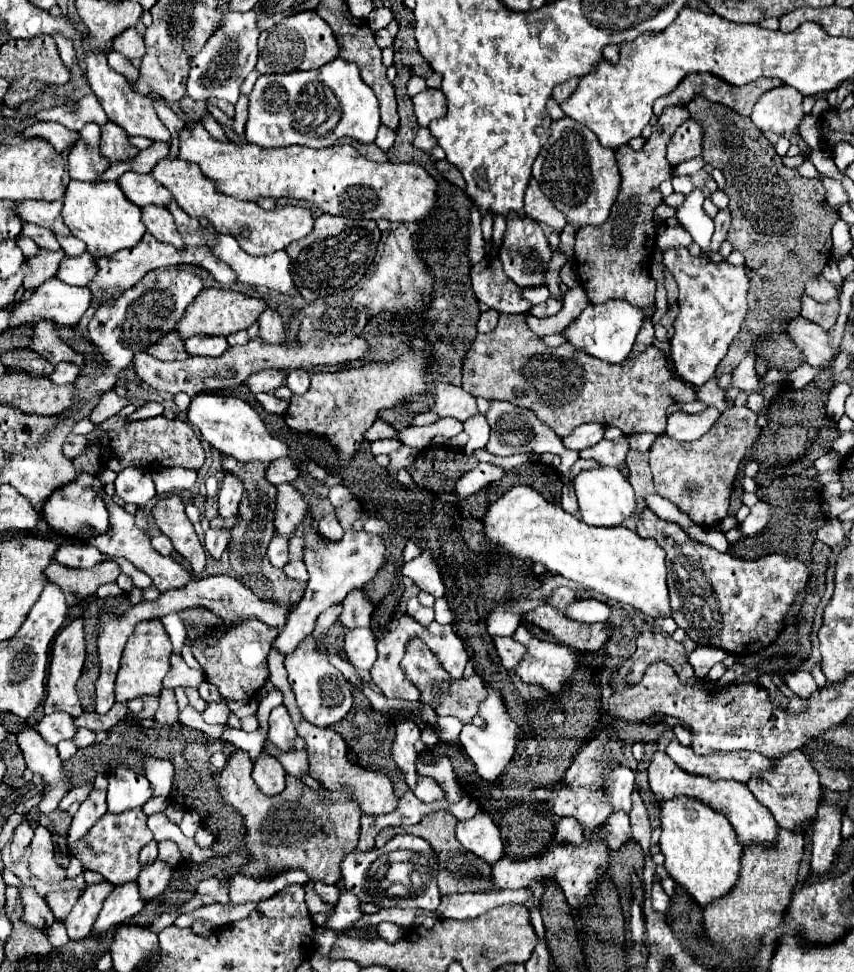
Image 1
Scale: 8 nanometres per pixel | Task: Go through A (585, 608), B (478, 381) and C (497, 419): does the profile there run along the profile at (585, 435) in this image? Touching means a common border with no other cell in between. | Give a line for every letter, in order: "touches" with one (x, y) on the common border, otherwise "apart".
A: apart
B: touches (583, 424)
C: touches (568, 447)

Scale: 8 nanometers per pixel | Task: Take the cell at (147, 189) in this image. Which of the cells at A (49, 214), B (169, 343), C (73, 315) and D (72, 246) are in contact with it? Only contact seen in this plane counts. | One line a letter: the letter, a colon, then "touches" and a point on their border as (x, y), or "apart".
A: apart
B: apart
C: apart
D: apart

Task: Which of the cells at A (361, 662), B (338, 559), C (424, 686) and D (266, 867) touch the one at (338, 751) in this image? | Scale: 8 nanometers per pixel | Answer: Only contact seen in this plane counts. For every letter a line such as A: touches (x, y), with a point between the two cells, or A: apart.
A: apart
B: touches (278, 652)
C: apart
D: touches (350, 794)

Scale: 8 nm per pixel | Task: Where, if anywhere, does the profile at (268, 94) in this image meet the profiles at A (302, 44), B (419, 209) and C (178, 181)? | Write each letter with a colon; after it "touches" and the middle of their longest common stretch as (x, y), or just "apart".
A: touches (300, 69)
B: touches (290, 145)
C: apart

